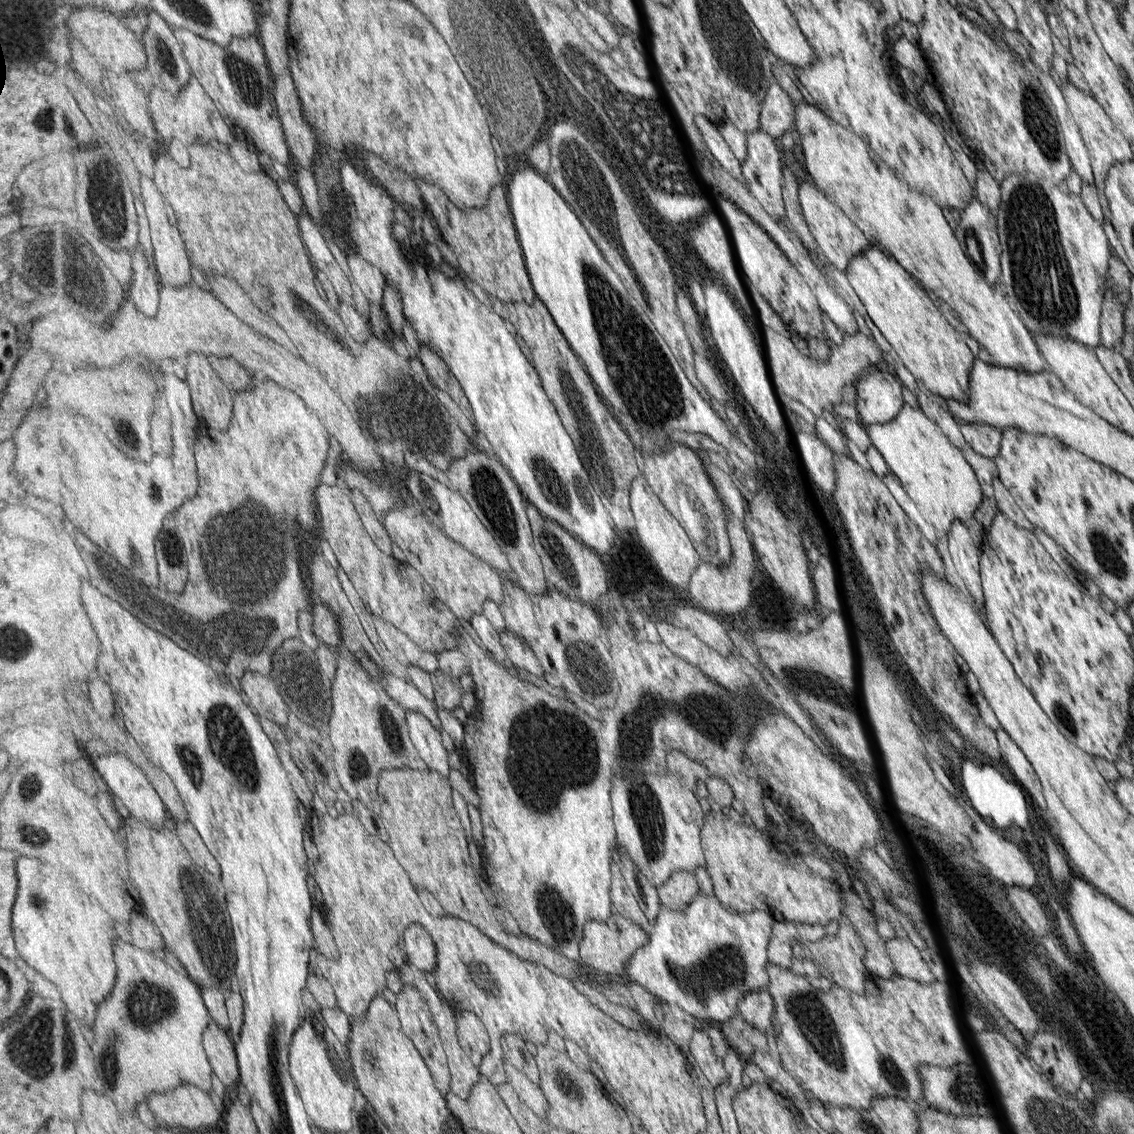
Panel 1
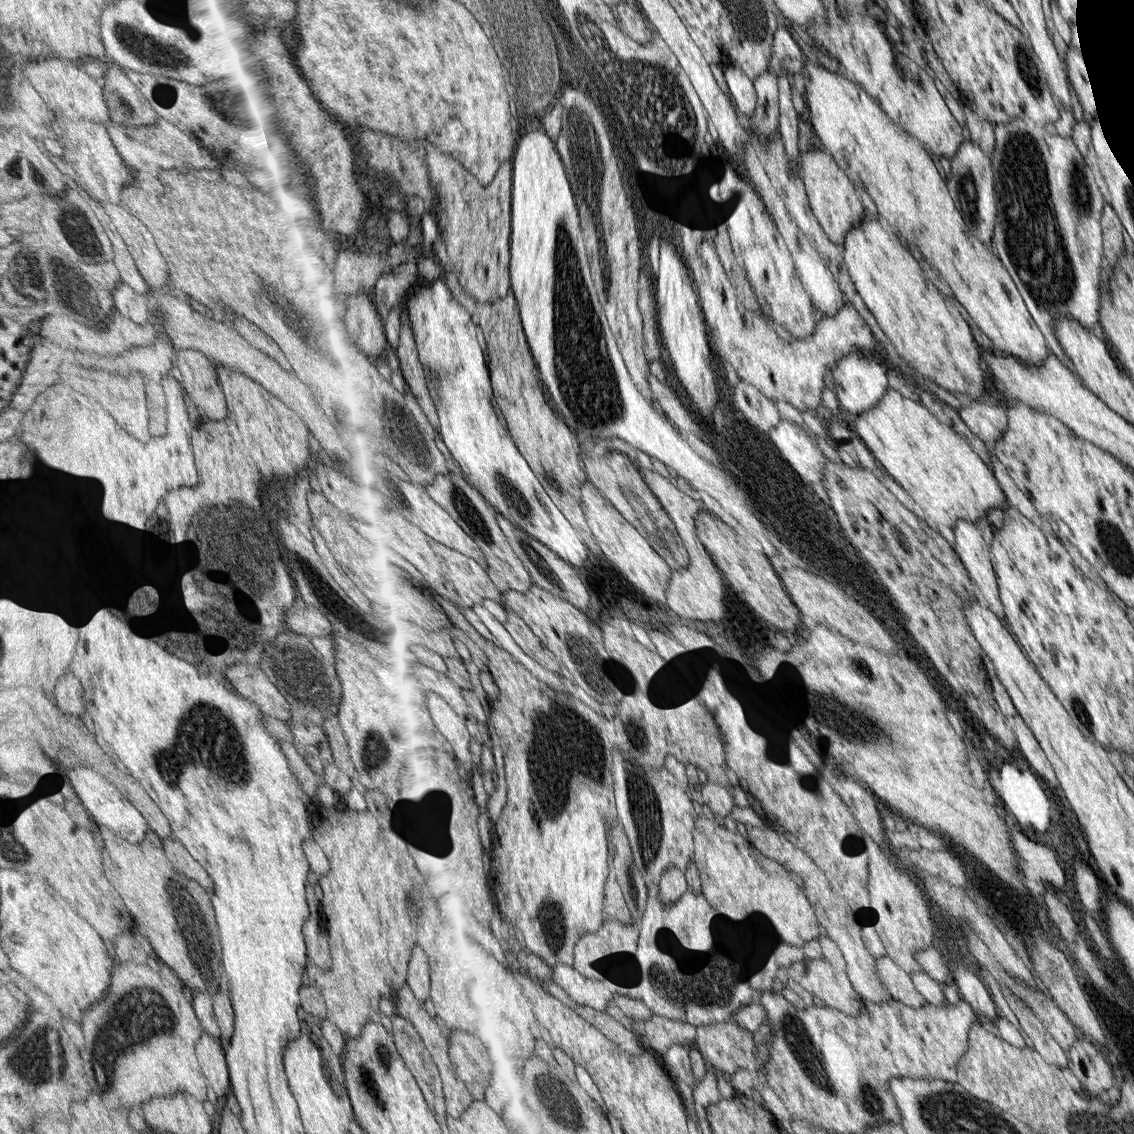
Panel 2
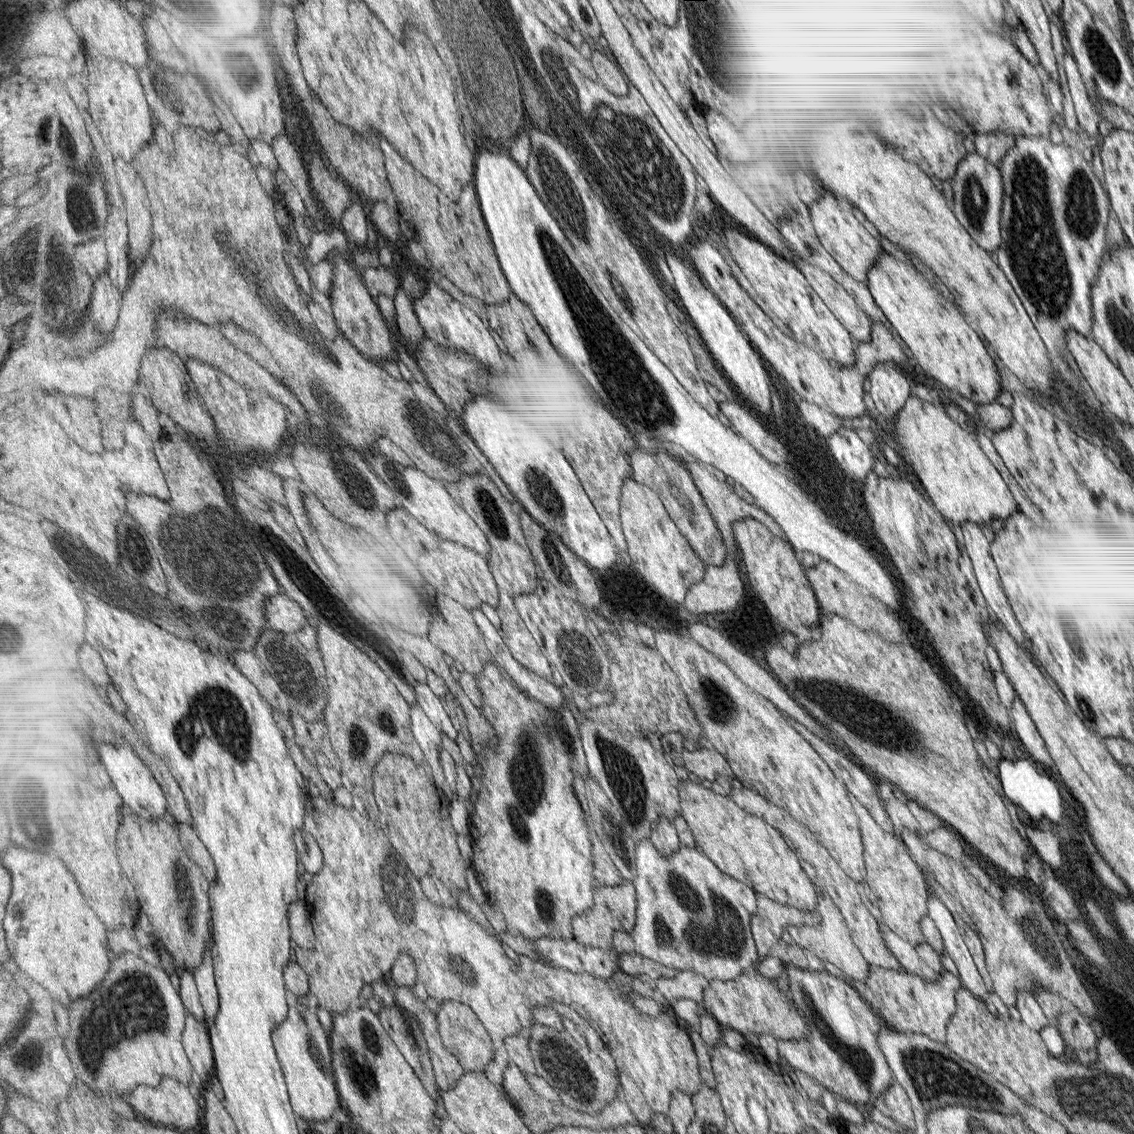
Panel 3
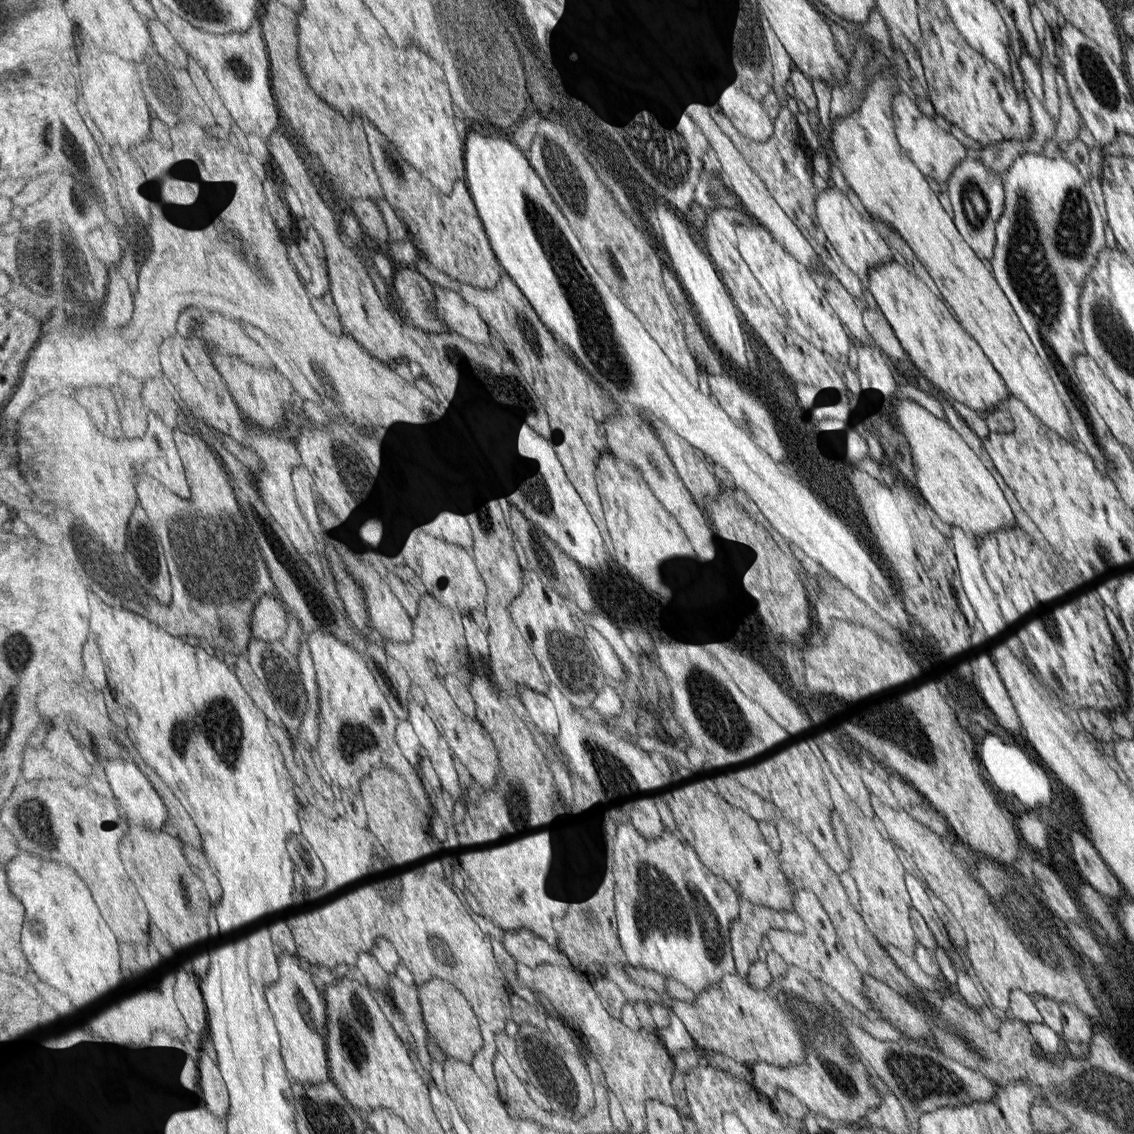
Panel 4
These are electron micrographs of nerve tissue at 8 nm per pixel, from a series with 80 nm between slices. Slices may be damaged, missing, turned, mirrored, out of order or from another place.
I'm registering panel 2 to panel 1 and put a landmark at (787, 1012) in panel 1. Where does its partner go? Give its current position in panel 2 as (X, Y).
(772, 1030)

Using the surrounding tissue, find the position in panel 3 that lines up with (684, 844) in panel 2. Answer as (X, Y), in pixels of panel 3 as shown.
(677, 818)

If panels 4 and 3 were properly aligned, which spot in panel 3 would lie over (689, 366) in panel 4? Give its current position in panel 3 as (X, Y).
(703, 390)

